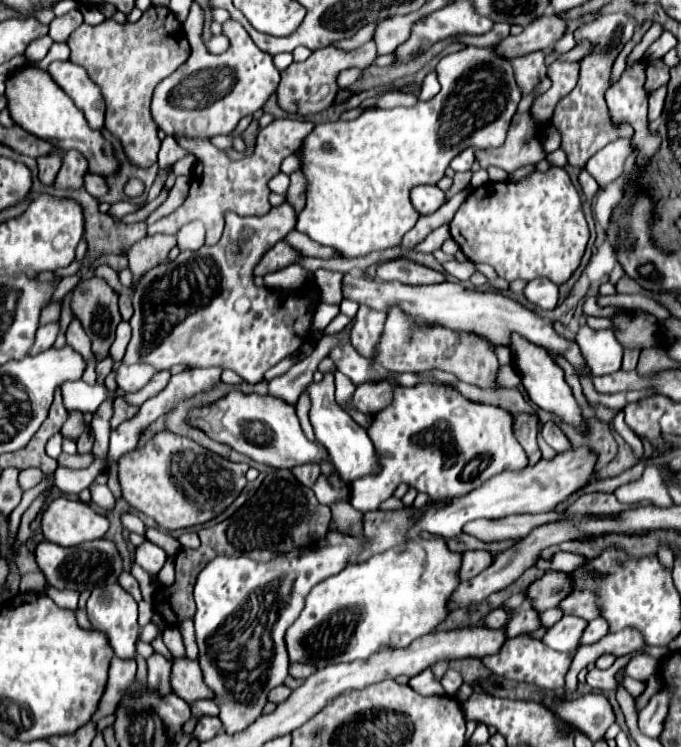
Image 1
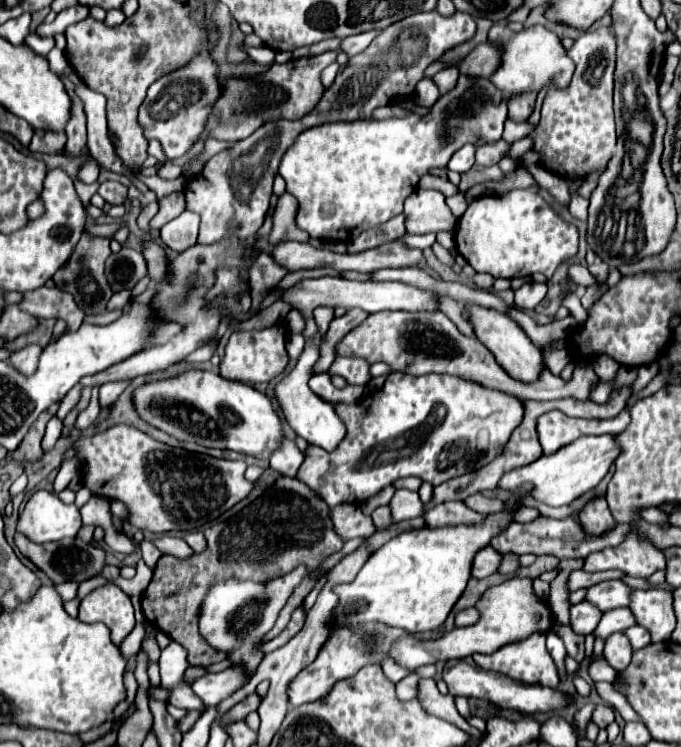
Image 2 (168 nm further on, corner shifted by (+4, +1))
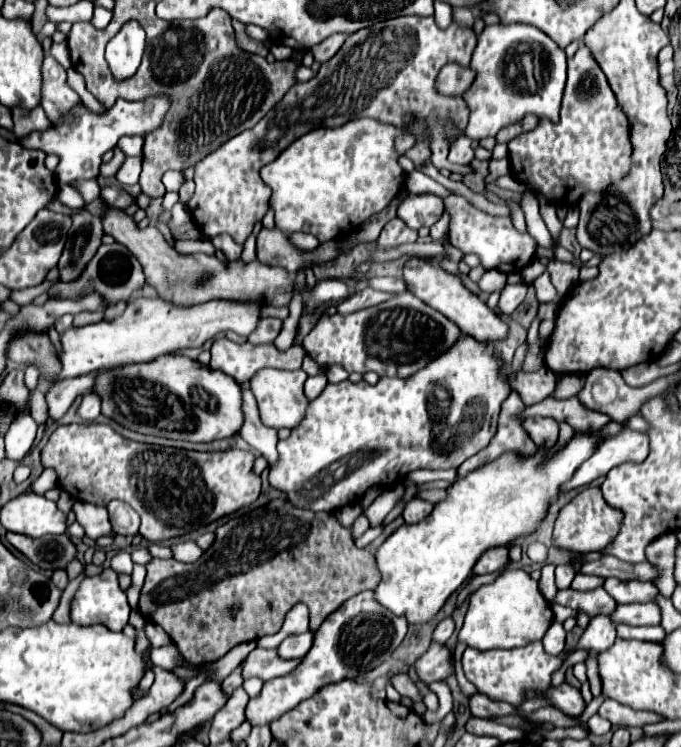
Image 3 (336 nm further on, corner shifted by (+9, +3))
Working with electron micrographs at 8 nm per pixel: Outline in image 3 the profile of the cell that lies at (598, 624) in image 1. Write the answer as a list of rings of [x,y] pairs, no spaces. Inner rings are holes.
[[[631,603],[631,605],[617,605],[615,611],[609,615],[613,625],[659,625],[661,611],[659,607],[649,603]]]

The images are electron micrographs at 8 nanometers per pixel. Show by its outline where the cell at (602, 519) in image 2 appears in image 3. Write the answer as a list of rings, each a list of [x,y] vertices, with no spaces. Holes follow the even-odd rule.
[[[599,487],[583,489],[571,503],[567,503],[557,517],[553,543],[563,549],[571,549],[573,553],[589,553],[589,551],[601,551],[605,549],[617,535],[621,527],[621,513],[613,507],[609,507],[601,495]]]

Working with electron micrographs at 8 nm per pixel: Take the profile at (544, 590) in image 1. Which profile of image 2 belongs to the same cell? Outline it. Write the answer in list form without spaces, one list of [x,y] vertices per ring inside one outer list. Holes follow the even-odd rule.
[[[578,569],[578,571],[574,571],[572,575],[570,575],[570,581],[568,581],[568,587],[570,587],[570,591],[576,591],[576,589],[582,589],[582,587],[592,587],[592,585],[596,585],[596,583],[602,583],[602,581],[608,581],[608,579],[622,579],[626,573],[622,573],[622,571],[616,571],[616,569],[612,569],[612,571],[600,571],[600,573],[586,573],[586,571],[582,571],[582,569]]]

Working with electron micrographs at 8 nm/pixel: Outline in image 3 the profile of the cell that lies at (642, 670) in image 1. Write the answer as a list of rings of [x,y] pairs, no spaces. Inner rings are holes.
[[[599,615],[599,617],[591,619],[591,623],[585,629],[585,633],[581,635],[579,643],[570,650],[565,649],[559,657],[564,660],[568,654],[577,651],[577,649],[588,649],[595,653],[601,653],[601,651],[609,649],[615,643],[615,639],[617,639],[615,625],[611,623],[611,619],[607,615]]]

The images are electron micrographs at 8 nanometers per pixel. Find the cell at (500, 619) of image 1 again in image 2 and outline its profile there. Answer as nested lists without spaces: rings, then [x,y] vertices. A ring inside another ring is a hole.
[[[474,607],[470,609],[462,609],[456,615],[456,627],[466,627],[466,625],[474,625],[478,621],[478,611]]]

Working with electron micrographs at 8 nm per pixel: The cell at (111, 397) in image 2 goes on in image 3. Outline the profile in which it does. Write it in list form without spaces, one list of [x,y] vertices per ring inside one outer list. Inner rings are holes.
[[[95,391],[85,393],[85,395],[83,395],[83,403],[81,403],[81,407],[79,407],[77,413],[79,413],[83,419],[93,421],[93,419],[101,413],[101,397],[99,397]]]

